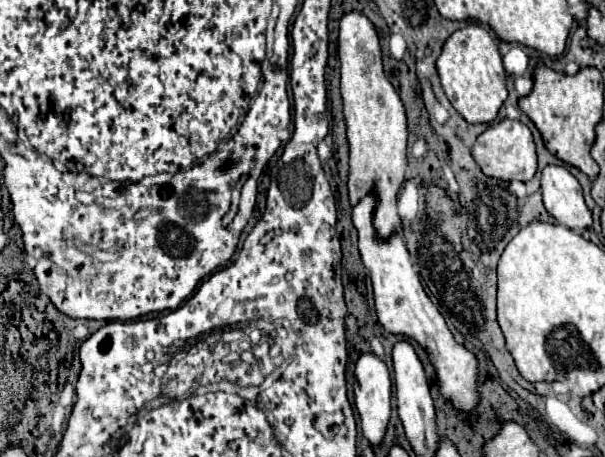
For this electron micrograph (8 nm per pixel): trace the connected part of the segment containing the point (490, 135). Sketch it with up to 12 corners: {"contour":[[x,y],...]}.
{"contour":[[503,119],[473,157],[487,177],[529,181],[537,171],[527,125]]}

